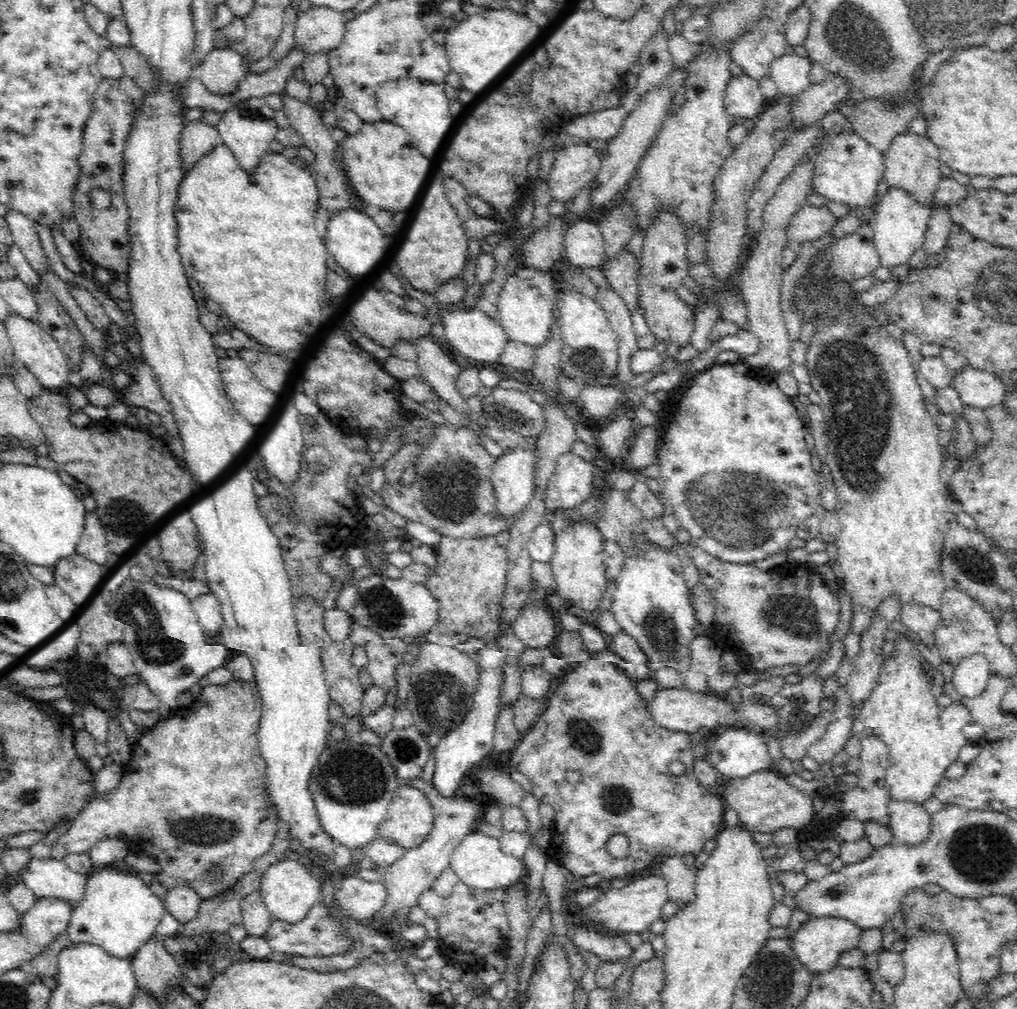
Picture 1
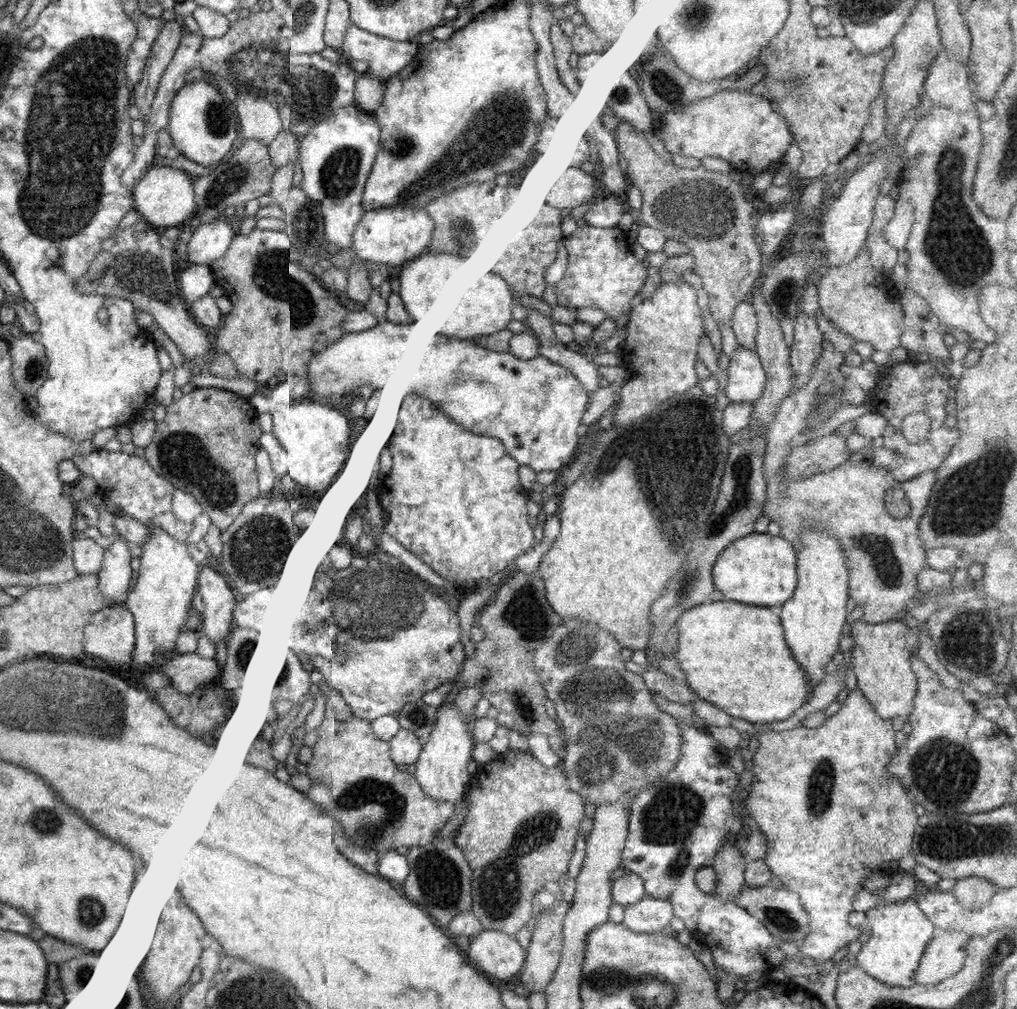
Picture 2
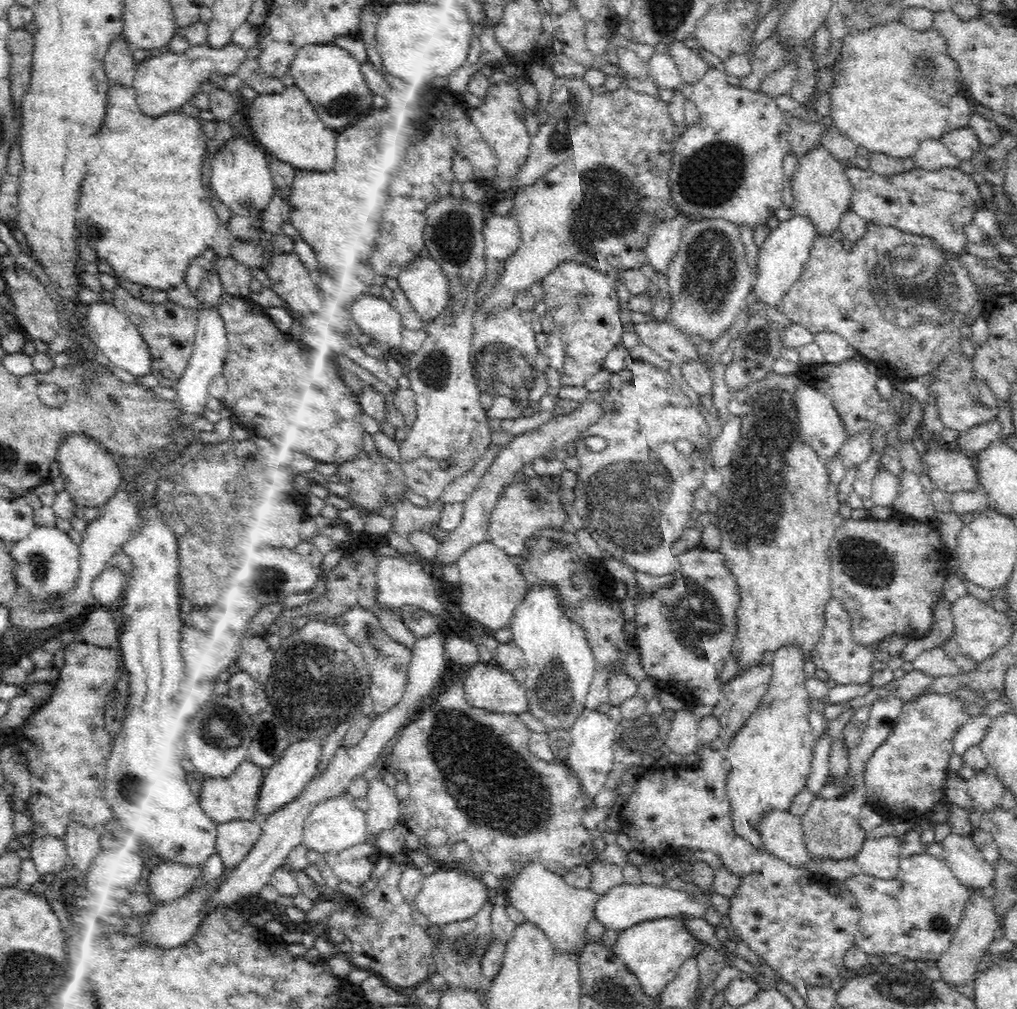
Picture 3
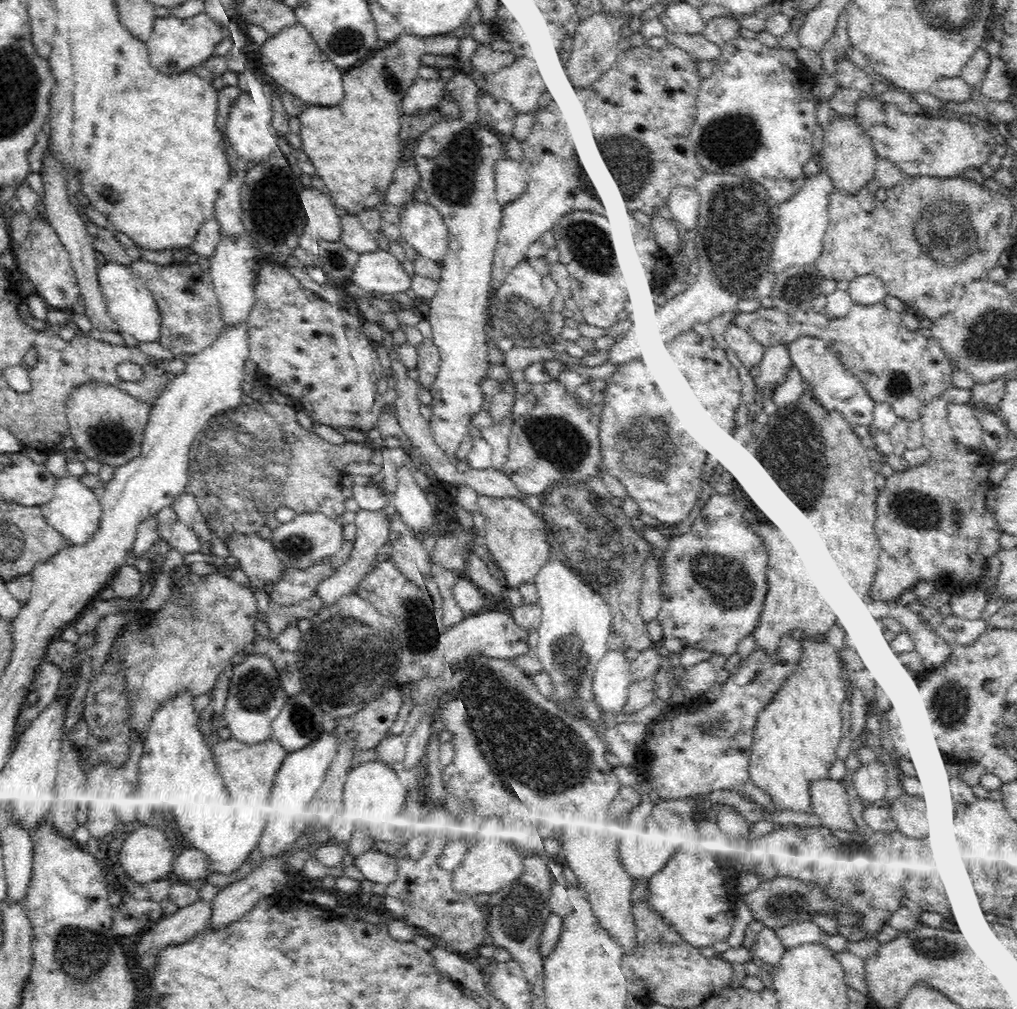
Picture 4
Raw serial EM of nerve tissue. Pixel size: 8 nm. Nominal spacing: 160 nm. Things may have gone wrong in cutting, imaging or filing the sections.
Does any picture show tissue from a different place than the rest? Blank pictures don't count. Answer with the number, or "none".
2

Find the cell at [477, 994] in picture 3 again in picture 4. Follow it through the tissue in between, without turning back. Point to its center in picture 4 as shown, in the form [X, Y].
[509, 983]

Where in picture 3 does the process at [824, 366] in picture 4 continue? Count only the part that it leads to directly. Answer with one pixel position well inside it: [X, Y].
[821, 427]

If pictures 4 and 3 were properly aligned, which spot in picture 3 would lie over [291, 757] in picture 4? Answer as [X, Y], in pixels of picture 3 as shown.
[258, 783]

